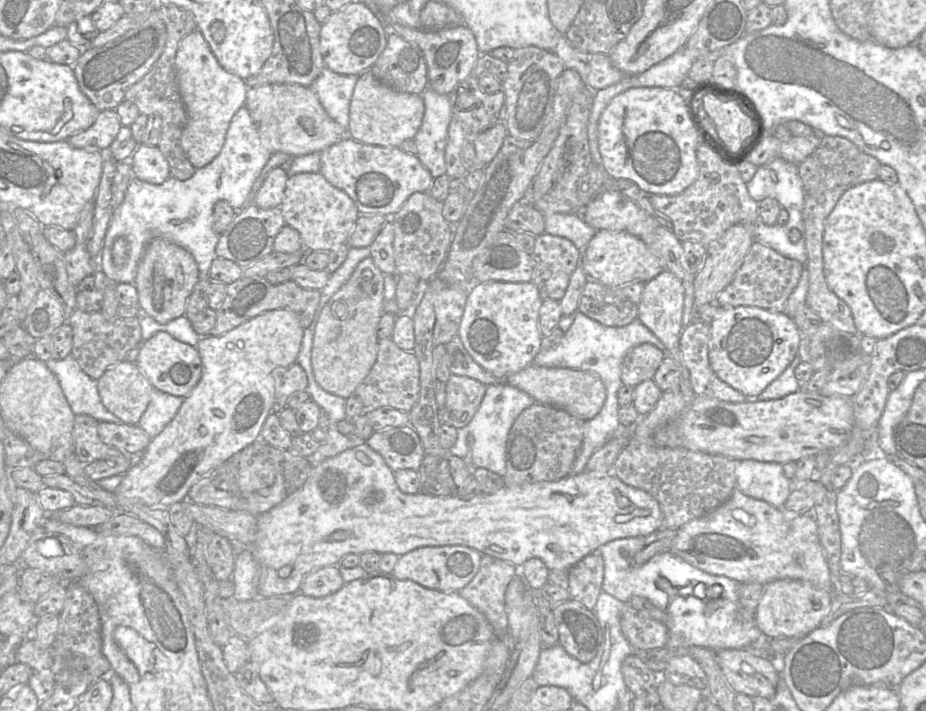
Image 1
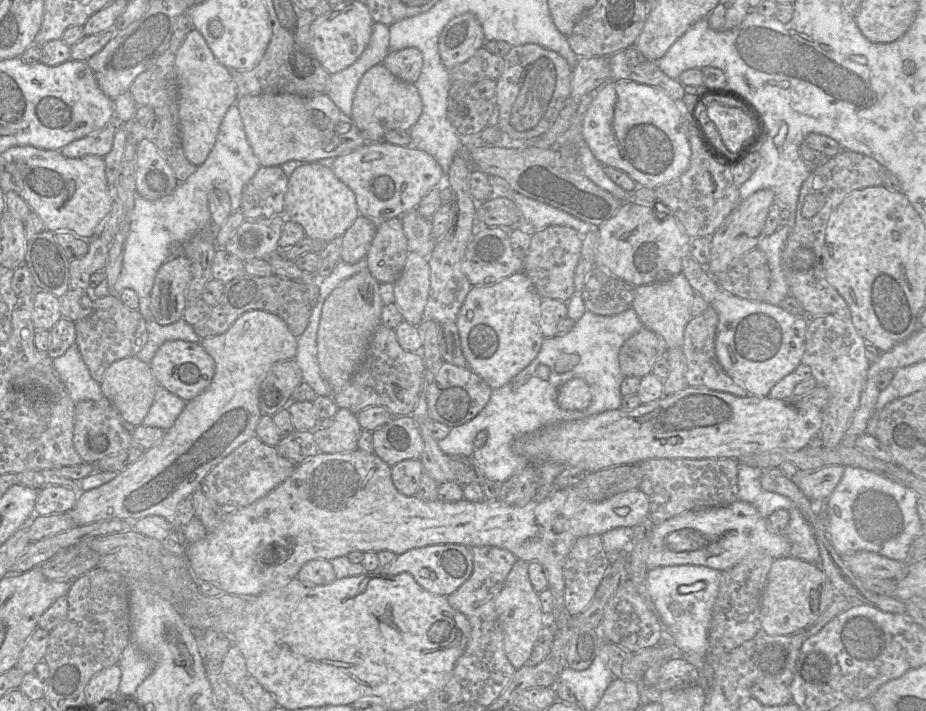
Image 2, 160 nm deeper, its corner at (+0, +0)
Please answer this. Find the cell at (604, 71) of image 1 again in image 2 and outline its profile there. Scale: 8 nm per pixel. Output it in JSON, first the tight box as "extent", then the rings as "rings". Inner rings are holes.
{"extent":[608,47,685,102],"rings":[[[634,47],[617,52],[608,60],[612,80],[632,80],[660,88],[676,102],[685,95],[684,85],[678,79],[668,77],[656,62],[647,59]]]}

